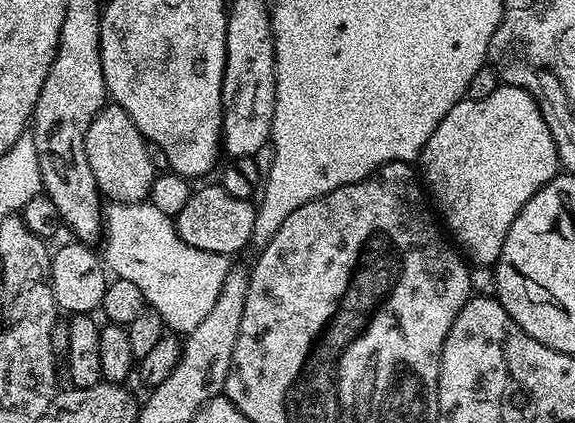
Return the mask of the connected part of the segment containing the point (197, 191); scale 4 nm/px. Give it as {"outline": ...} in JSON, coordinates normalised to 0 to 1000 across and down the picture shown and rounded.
{"outline":[[[344,442],[334,449],[329,475],[322,475],[322,494],[303,511],[301,525],[315,570],[336,579],[339,589],[357,589],[363,598],[384,598],[409,608],[421,584],[440,570],[440,532],[445,527],[445,487],[438,473],[405,466],[388,442]]]}

